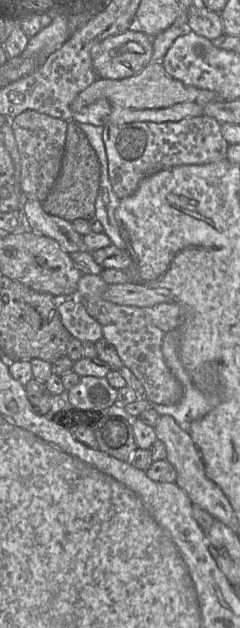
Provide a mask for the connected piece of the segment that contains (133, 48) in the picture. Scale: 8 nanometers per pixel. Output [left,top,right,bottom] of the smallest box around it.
[91,30,152,80]

